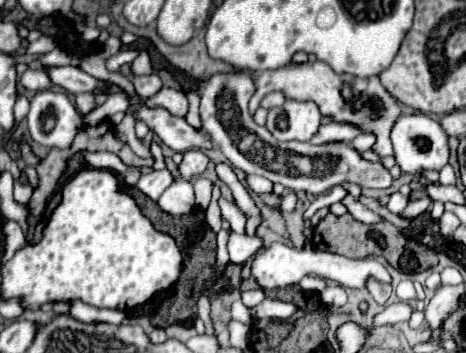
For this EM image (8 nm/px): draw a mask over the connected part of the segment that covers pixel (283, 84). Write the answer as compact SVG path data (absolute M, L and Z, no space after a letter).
M306 62L306 64L288 64L288 66L278 68L278 70L260 72L254 80L254 86L256 86L256 92L249 102L249 110L252 115L266 94L280 90L286 94L286 98L292 98L298 102L312 100L318 106L320 114L330 116L334 122L346 122L346 124L356 126L364 134L374 134L376 142L374 142L372 150L380 158L394 156L390 132L392 132L392 126L398 120L398 116L402 114L402 108L400 108L398 100L380 84L378 76L356 78L350 74L336 74L324 62L314 62L314 64Z

